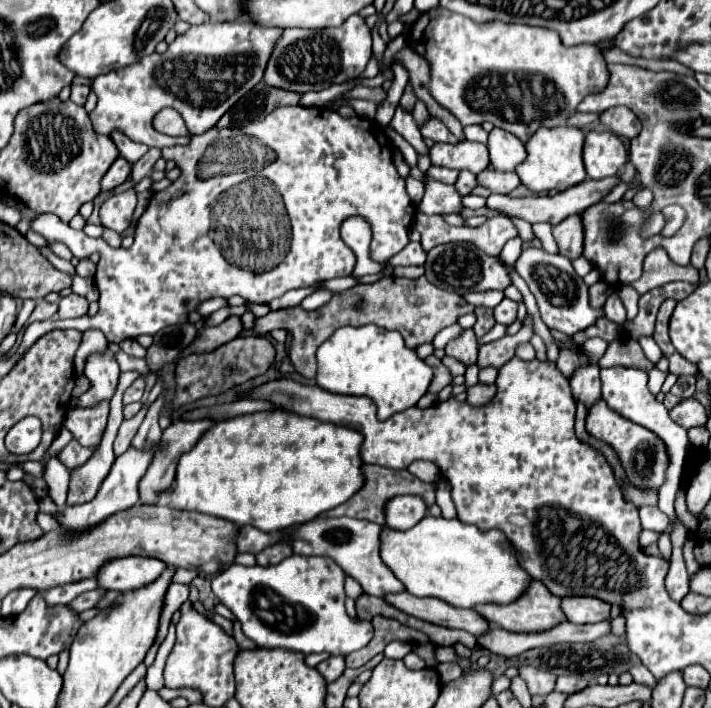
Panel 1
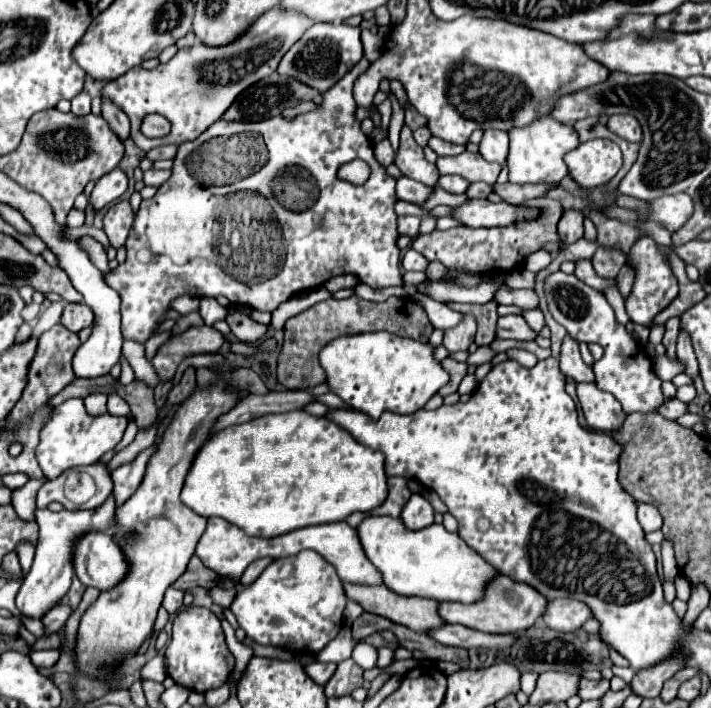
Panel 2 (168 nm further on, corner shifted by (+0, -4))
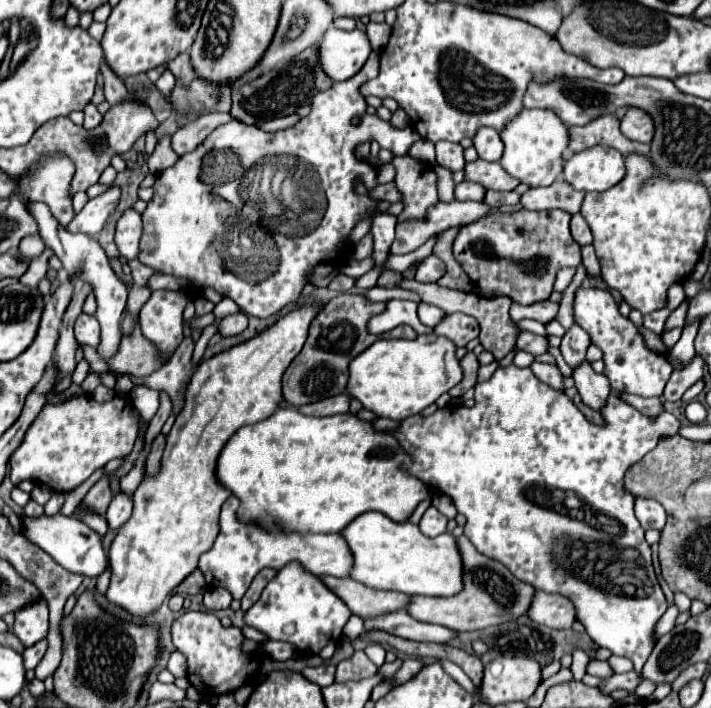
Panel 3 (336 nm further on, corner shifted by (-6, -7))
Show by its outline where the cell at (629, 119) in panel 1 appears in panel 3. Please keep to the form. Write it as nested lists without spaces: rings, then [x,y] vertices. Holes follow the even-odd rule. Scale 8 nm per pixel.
[[[630,108],[630,110],[626,112],[626,116],[622,118],[620,130],[622,130],[622,134],[624,134],[626,138],[630,138],[630,140],[650,144],[650,142],[652,142],[652,136],[654,136],[654,122],[652,122],[650,114],[646,114],[644,110]]]

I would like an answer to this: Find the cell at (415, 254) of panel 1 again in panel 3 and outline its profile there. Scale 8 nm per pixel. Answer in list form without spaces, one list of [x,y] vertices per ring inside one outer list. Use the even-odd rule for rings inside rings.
[[[430,254],[430,256],[424,258],[424,262],[418,266],[418,270],[416,270],[416,280],[418,280],[418,282],[438,282],[444,274],[446,274],[446,264],[444,264],[438,256]]]

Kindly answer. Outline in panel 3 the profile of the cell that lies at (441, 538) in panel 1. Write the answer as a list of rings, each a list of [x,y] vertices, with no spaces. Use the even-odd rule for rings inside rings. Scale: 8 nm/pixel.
[[[364,512],[360,514],[350,526],[342,530],[342,538],[350,546],[354,566],[350,570],[350,578],[378,590],[398,590],[408,596],[420,594],[420,596],[454,596],[462,590],[462,558],[454,544],[452,534],[440,534],[440,536],[424,536],[416,524],[412,522],[392,522],[388,516],[380,512]]]

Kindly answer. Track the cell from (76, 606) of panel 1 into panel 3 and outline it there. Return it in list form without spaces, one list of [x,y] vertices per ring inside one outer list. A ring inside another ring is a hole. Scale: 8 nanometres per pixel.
[[[42,640],[42,642],[30,646],[30,648],[26,648],[26,650],[22,652],[22,658],[24,658],[24,666],[26,666],[26,670],[34,670],[34,668],[38,666],[38,662],[42,660],[46,648],[48,648],[48,640]]]

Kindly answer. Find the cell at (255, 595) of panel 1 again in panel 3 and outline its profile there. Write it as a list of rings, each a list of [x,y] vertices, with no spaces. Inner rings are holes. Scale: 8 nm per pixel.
[[[292,562],[268,582],[260,600],[244,614],[244,620],[248,626],[266,632],[270,640],[284,640],[294,644],[300,652],[308,650],[318,654],[328,642],[338,642],[342,638],[342,628],[350,616],[348,606],[322,586],[318,576],[308,574],[302,566]]]

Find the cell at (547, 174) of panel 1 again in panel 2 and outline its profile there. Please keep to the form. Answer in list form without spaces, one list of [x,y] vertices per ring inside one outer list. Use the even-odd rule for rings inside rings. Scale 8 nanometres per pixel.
[[[550,115],[536,119],[534,123],[522,129],[510,129],[510,155],[508,155],[508,169],[512,183],[546,183],[558,185],[564,177],[568,177],[568,165],[564,163],[564,153],[576,149],[580,139],[576,129],[564,125]]]

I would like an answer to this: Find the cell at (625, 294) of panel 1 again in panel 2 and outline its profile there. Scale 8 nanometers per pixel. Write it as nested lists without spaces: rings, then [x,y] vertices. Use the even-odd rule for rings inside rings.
[[[650,237],[638,239],[632,245],[632,255],[628,259],[632,259],[632,269],[636,273],[636,279],[634,279],[632,293],[626,297],[626,311],[628,311],[632,323],[640,323],[640,325],[650,327],[656,313],[662,311],[678,295],[678,283],[666,263],[664,255],[658,253],[656,243]]]

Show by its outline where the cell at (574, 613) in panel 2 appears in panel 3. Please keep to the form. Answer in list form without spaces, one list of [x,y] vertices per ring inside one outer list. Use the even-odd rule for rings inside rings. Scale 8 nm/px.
[[[540,590],[534,592],[534,602],[530,604],[528,616],[548,628],[572,628],[576,622],[576,610],[568,598]]]

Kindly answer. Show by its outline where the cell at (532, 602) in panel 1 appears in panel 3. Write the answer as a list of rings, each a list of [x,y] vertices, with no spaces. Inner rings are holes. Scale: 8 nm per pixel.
[[[466,536],[456,538],[458,552],[462,552],[462,592],[450,596],[450,598],[430,598],[430,596],[410,596],[410,602],[406,604],[406,612],[420,622],[428,624],[440,624],[450,630],[482,630],[488,626],[496,626],[508,620],[514,620],[528,612],[534,588],[510,574],[506,566],[500,562],[494,562],[486,556],[482,556],[478,550],[474,550],[472,542]]]

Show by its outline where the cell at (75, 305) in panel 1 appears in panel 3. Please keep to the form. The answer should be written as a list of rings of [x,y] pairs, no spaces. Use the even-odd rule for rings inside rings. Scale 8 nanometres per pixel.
[[[80,314],[76,324],[74,324],[74,334],[76,334],[76,340],[80,344],[88,344],[92,348],[98,346],[100,342],[100,326],[98,326],[98,320],[94,316],[88,316],[88,314]]]

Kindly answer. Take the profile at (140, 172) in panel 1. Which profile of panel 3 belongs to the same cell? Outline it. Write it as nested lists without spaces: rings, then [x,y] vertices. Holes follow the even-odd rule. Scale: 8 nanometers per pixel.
[[[210,112],[210,114],[204,114],[196,120],[190,120],[186,122],[184,126],[178,128],[178,132],[172,136],[172,148],[178,156],[194,150],[198,144],[204,142],[204,138],[216,130],[218,126],[226,124],[234,120],[232,114],[226,114],[226,112]]]

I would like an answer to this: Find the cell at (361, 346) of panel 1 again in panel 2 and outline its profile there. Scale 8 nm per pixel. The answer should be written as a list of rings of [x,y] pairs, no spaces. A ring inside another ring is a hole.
[[[388,331],[360,335],[340,335],[320,351],[320,365],[326,371],[326,383],[344,403],[378,419],[382,411],[414,413],[448,383],[448,373],[432,357],[432,345],[398,337]]]

